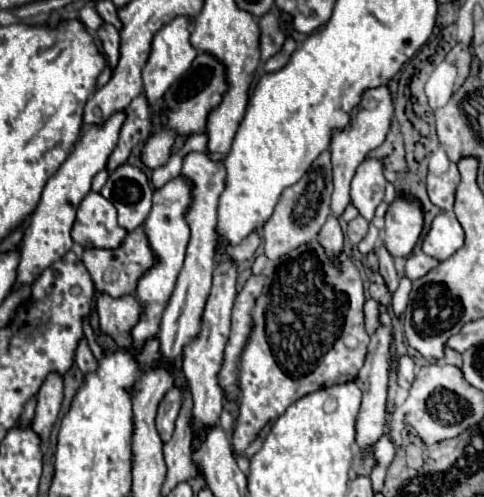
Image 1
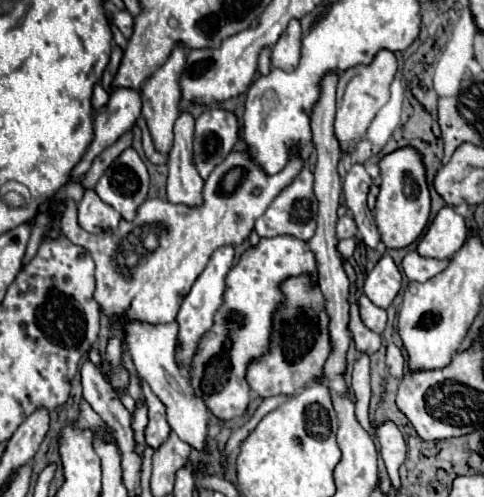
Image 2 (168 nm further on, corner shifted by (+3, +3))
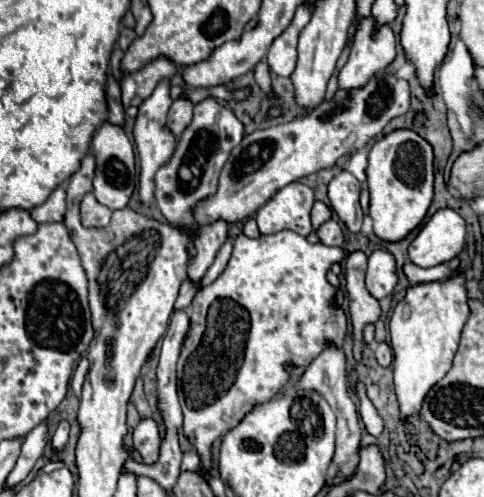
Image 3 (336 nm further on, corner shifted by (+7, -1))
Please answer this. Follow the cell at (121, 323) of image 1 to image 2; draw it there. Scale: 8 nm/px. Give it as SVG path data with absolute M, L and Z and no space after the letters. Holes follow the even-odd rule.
M112 321L114 329L124 333L124 341L128 347L128 353L134 359L136 371L140 375L140 379L144 379L150 387L152 393L166 405L166 413L168 413L168 423L172 427L172 431L186 441L190 447L196 449L204 449L204 441L206 441L206 431L208 431L208 409L202 403L202 399L198 399L190 387L190 381L184 373L180 373L178 363L174 359L174 335L178 335L178 323L172 321L168 325L148 325L148 323L140 323L140 321L132 321L126 325L118 325L116 321Z

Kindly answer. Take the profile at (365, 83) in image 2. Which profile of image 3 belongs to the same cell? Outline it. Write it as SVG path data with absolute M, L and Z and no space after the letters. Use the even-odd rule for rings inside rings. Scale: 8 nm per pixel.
M372 17L364 19L358 25L354 45L352 45L352 51L350 51L350 59L338 73L340 89L344 89L344 91L362 89L366 83L376 79L378 71L384 71L394 59L396 59L396 39L394 39L392 29L390 27L380 27L380 31L372 31Z

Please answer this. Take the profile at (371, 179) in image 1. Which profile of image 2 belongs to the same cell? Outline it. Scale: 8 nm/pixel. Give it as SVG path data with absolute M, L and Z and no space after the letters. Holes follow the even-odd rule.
M356 163L348 169L344 181L342 181L342 191L344 191L344 199L348 209L354 215L354 221L358 225L360 237L368 247L376 247L376 243L380 241L380 233L376 229L374 217L367 206L368 189L370 189L370 175L366 173L366 169Z

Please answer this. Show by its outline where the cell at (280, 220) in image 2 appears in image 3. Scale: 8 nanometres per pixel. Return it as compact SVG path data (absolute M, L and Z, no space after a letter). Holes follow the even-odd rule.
M300 181L286 185L256 213L254 219L260 233L270 235L290 229L302 237L308 237L312 231L310 211L314 201L314 191L308 185Z

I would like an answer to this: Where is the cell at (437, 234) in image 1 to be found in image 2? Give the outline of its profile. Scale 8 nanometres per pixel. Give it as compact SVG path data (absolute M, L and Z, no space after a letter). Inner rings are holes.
M442 207L434 217L432 225L418 243L418 253L422 257L450 259L458 253L468 237L466 221L452 207Z

